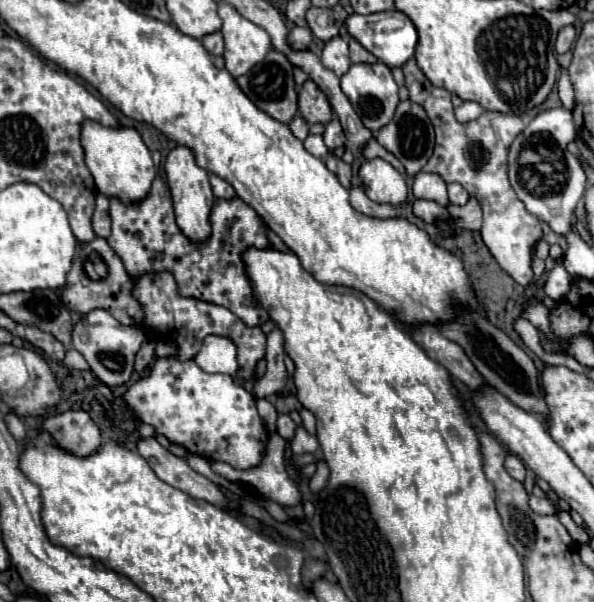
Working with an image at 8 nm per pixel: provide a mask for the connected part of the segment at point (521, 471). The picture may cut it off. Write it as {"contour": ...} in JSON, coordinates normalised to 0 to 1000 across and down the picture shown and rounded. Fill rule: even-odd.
{"contour":[[[854,757],[854,761],[850,761],[850,777],[854,777],[854,784],[857,784],[860,794],[867,794],[867,797],[874,797],[874,801],[884,797],[887,781],[884,781],[884,771],[880,771],[870,757]]]}

